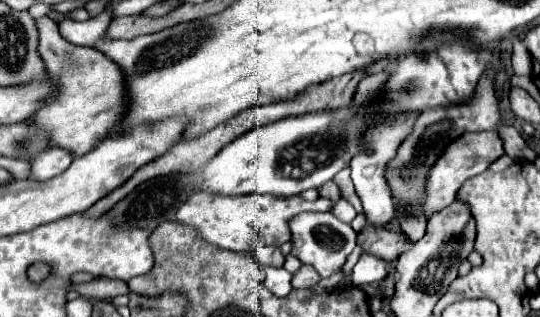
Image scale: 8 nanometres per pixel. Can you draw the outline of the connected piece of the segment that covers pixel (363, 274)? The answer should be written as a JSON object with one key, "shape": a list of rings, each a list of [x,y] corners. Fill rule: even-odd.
{"shape":[[[363,253],[353,269],[353,285],[367,285],[367,283],[379,281],[391,273],[397,273],[393,263],[377,257],[377,255],[371,255],[371,253]]]}

